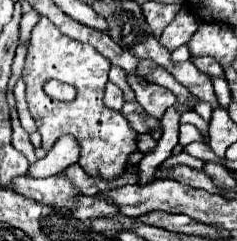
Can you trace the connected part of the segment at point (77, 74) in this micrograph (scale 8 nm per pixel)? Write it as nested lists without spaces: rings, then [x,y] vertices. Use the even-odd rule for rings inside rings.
[[[41,17],[39,23],[35,25],[33,33],[31,33],[31,43],[29,43],[27,59],[25,59],[25,69],[23,69],[23,79],[25,79],[25,87],[27,87],[27,103],[29,103],[31,117],[35,119],[37,129],[39,129],[39,133],[43,137],[43,149],[51,149],[53,143],[61,135],[71,133],[79,141],[79,147],[81,147],[79,165],[89,175],[99,175],[99,177],[103,177],[107,181],[115,179],[117,175],[121,175],[125,171],[129,153],[133,153],[137,149],[137,133],[127,125],[127,119],[121,113],[111,111],[111,109],[107,109],[103,105],[103,93],[105,93],[105,85],[107,85],[109,67],[111,67],[111,63],[103,55],[97,55],[97,51],[93,51],[93,47],[65,37],[49,19]],[[47,79],[71,79],[71,85],[79,91],[79,95],[71,103],[55,101],[51,97],[47,97],[45,91],[43,91],[43,85],[45,85]]]

